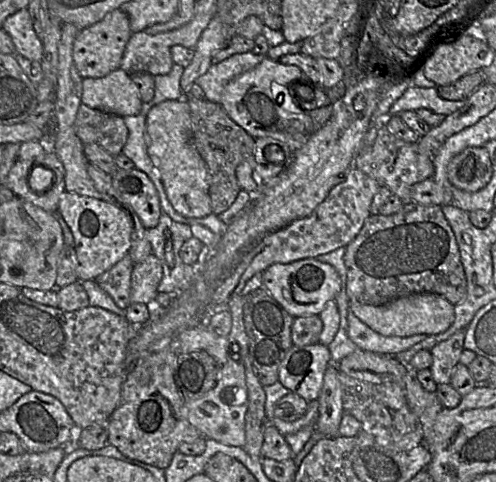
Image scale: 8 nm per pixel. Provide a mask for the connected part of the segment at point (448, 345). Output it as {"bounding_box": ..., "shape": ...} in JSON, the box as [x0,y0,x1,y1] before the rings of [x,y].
{"bounding_box":[429,329,465,385],"shape":[[[465,329],[438,343],[430,352],[433,362],[429,370],[438,385],[450,384],[454,368],[464,350]]]}

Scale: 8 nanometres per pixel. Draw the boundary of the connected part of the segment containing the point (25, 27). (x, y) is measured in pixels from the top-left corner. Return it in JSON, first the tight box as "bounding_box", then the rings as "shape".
{"bounding_box":[1,9,44,61],"shape":[[[27,9],[8,16],[1,27],[12,39],[15,53],[36,61],[44,57],[44,48],[37,36]]]}

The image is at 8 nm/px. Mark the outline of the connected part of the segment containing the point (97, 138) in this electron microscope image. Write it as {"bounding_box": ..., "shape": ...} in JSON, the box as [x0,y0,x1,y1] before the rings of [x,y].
{"bounding_box":[74,104,128,156],"shape":[[[81,104],[74,129],[83,145],[97,144],[113,156],[121,154],[128,138],[124,118]]]}

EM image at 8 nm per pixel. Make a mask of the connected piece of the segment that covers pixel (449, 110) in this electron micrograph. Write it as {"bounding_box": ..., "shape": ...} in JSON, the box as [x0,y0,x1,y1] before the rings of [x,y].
{"bounding_box":[388,85,465,116],"shape":[[[410,85],[403,95],[391,106],[388,116],[402,111],[428,109],[434,113],[448,116],[462,108],[465,100],[446,100],[440,97],[437,88],[423,88]]]}

